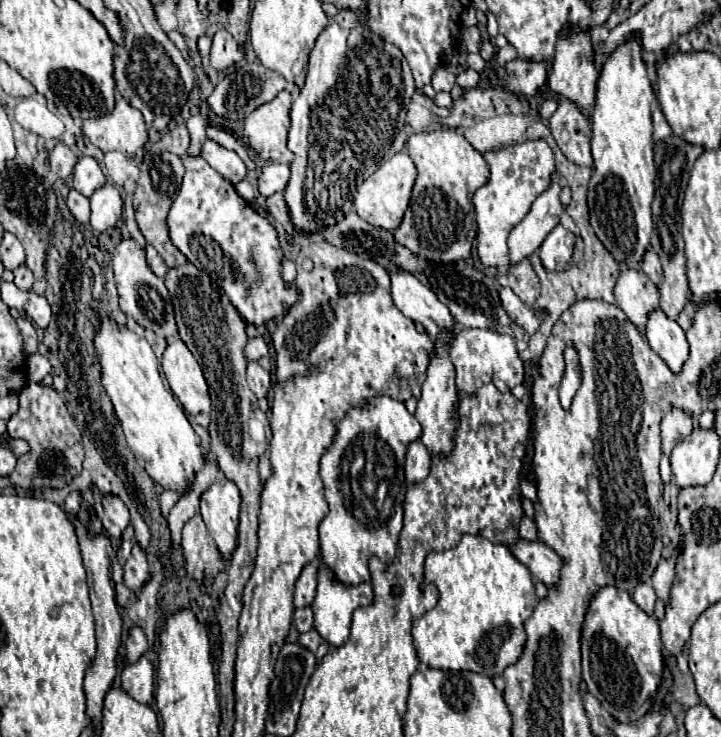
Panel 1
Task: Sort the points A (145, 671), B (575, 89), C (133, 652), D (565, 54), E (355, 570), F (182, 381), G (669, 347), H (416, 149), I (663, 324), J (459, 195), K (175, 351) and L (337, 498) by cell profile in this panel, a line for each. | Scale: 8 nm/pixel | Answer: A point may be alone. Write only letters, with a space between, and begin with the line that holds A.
A
B D
C
E L
F K
G I
H J

